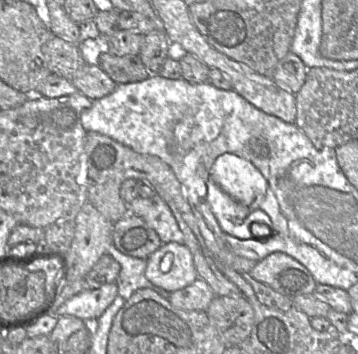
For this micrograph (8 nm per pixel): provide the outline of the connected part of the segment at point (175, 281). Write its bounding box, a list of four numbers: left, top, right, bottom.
[146,243,198,292]

